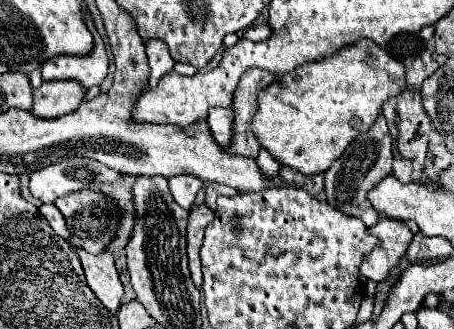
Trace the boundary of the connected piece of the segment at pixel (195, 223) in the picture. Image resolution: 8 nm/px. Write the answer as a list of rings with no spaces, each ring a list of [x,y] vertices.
[[[193,205],[189,211],[189,225],[187,225],[187,255],[189,255],[189,271],[191,279],[197,287],[201,287],[201,263],[199,263],[199,249],[203,245],[203,231],[213,221],[213,211],[203,205]]]

